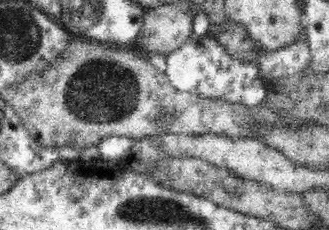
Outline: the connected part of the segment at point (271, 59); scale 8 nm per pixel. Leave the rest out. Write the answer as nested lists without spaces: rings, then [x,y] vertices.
[[[306,32],[284,48],[261,50],[256,53],[256,65],[267,82],[287,78],[306,71],[311,63],[311,50]]]

